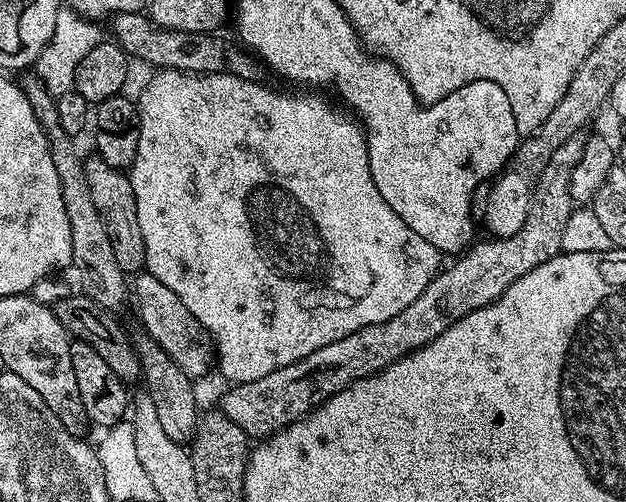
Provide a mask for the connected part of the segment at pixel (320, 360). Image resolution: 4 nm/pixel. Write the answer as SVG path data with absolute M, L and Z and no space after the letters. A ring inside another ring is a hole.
M576 133L568 140L564 140L564 144L560 144L560 148L556 148L556 152L552 152L552 160L548 160L544 172L540 172L534 182L534 195L530 201L530 207L524 212L522 225L512 236L507 238L494 236L491 237L491 242L475 241L465 253L451 261L454 263L450 267L447 265L445 268L439 269L428 284L428 288L424 288L424 292L420 292L420 296L416 296L416 300L412 300L412 304L408 304L408 308L404 308L404 312L396 312L396 316L392 316L380 324L368 324L364 328L360 328L360 332L352 332L348 336L344 336L344 340L332 340L332 344L324 344L324 348L316 348L316 352L312 352L308 356L295 358L292 364L277 366L275 370L268 372L268 376L260 376L260 380L231 385L230 391L222 398L221 413L226 414L228 420L232 420L251 439L265 440L271 434L275 434L277 430L283 430L284 427L298 422L305 414L309 414L311 410L327 402L332 395L340 392L346 386L351 386L356 380L367 378L388 368L393 362L400 360L413 350L421 350L423 346L436 340L436 336L440 336L440 332L452 328L452 324L456 324L456 320L468 316L468 312L476 312L476 308L484 308L488 304L492 304L511 284L520 280L520 276L532 272L532 268L555 258L562 250L564 224L568 224L568 216L576 209L575 200L570 195L570 177L572 168L576 168L580 156L584 152L586 140L585 133Z

